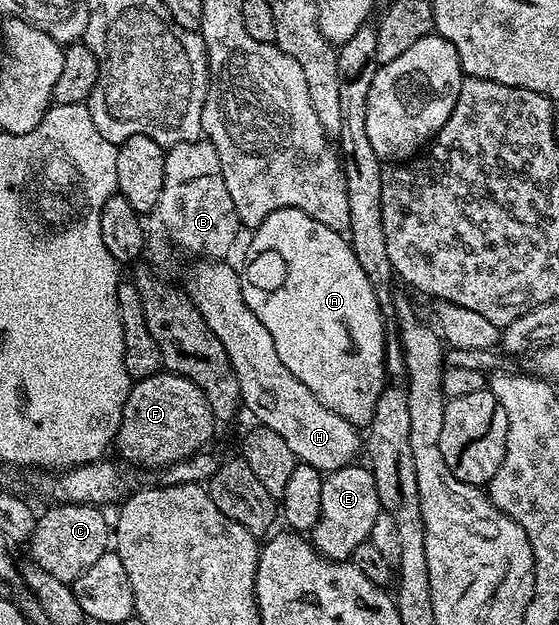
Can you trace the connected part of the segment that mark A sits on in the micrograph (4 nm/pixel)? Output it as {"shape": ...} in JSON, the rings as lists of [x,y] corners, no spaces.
{"shape":[[[283,208],[266,217],[251,233],[244,268],[239,269],[242,298],[254,310],[254,318],[270,330],[278,358],[286,362],[286,370],[302,382],[334,414],[346,422],[367,426],[374,418],[374,406],[386,385],[384,365],[384,333],[386,319],[379,312],[374,290],[358,264],[354,250],[341,233],[322,226],[310,214],[297,208]]]}

